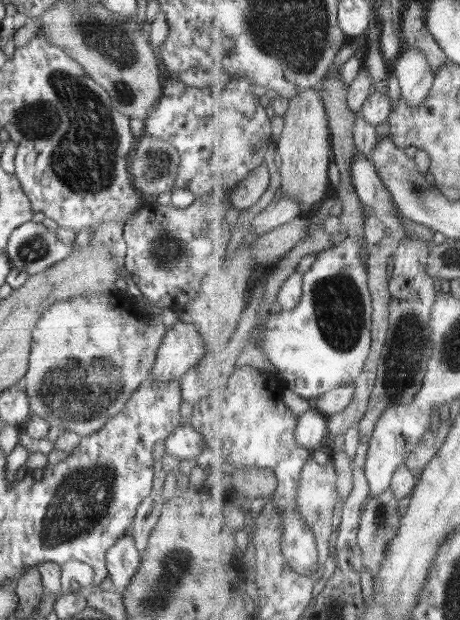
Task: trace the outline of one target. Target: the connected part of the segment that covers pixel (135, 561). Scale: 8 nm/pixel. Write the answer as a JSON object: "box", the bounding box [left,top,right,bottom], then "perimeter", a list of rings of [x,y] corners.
{"box":[106,531,141,592],"perimeter":[[[130,531],[108,549],[106,562],[110,580],[114,585],[113,590],[124,592],[141,564],[141,555],[138,554]]]}

